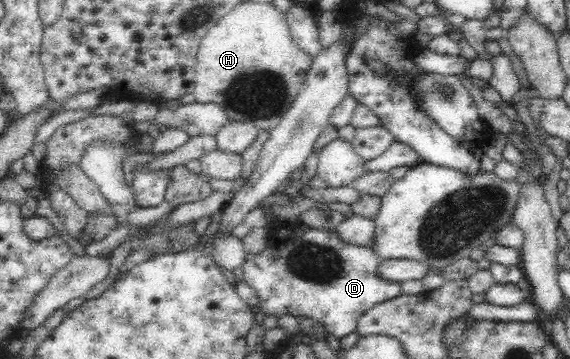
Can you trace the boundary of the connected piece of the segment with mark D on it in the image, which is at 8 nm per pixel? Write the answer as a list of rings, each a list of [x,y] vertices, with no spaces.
[[[299,221],[294,224],[281,224],[281,228],[278,229],[278,243],[274,243],[274,247],[266,247],[258,253],[247,252],[241,265],[243,280],[254,289],[259,298],[256,311],[277,318],[288,314],[295,318],[308,317],[322,323],[327,333],[340,339],[356,331],[358,319],[374,305],[402,295],[401,283],[386,281],[378,275],[380,259],[371,247],[345,243],[335,231],[312,229]]]

